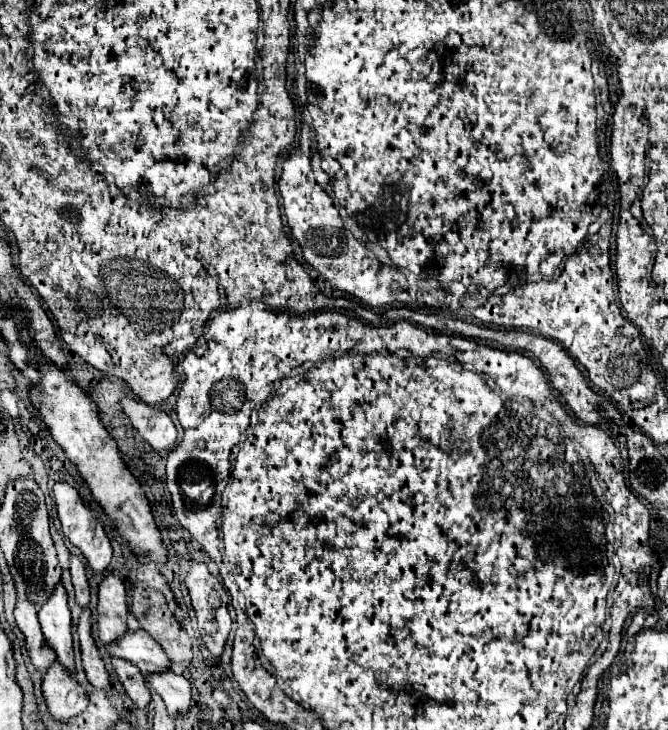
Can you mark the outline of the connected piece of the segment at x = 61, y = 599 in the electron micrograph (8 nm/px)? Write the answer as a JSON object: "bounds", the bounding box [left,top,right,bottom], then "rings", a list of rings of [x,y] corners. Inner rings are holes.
{"bounds":[38,583,76,675],"rings":[[[58,583],[52,597],[40,607],[38,619],[46,645],[54,651],[62,667],[66,667],[70,675],[74,675],[76,669],[74,669],[74,653],[72,653],[72,617],[62,583]]]}

